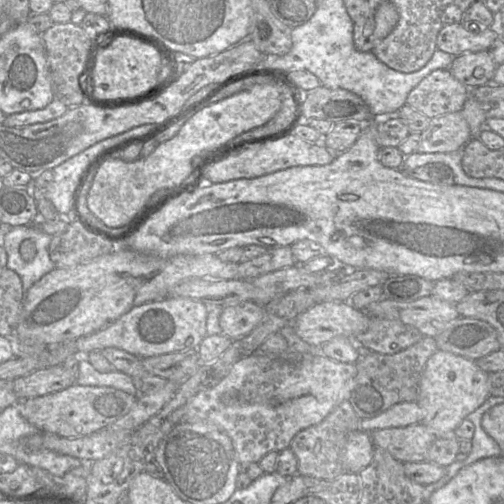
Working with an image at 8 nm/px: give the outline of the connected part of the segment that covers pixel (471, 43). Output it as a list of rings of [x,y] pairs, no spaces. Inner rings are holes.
[[[452,23],[441,28],[436,45],[439,50],[458,56],[466,52],[488,50],[497,37],[490,26],[474,32],[466,29],[462,23]]]

